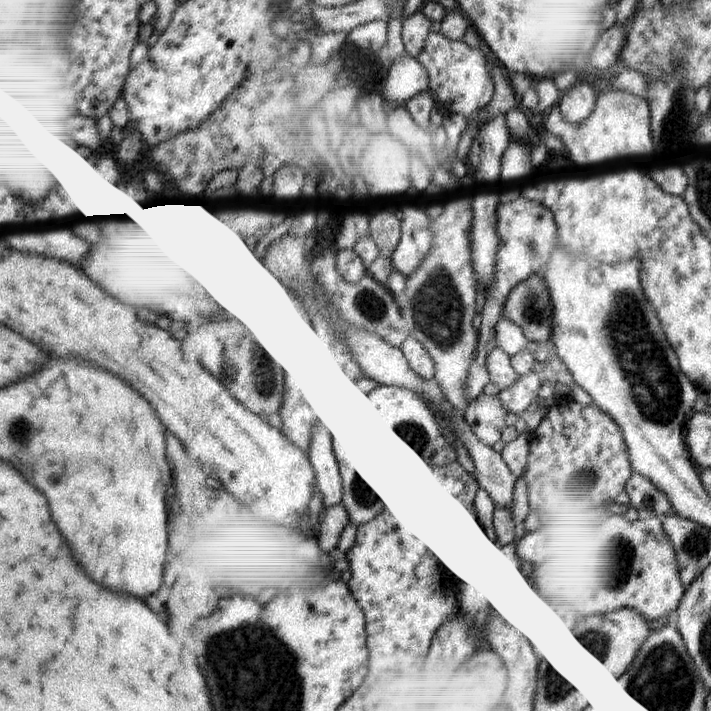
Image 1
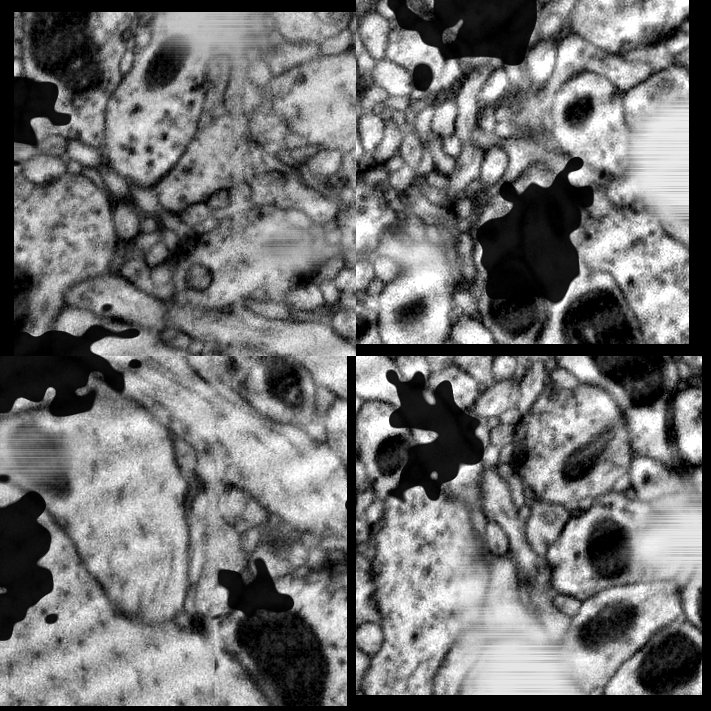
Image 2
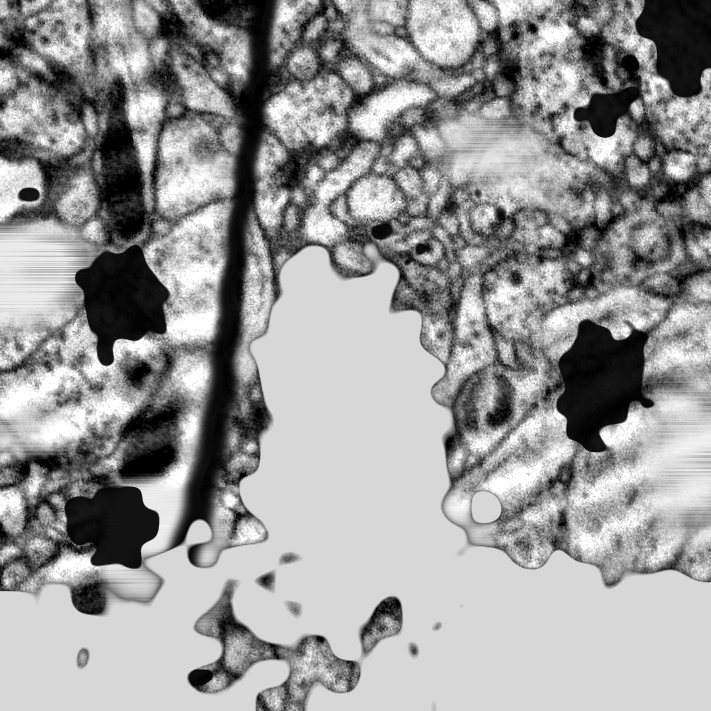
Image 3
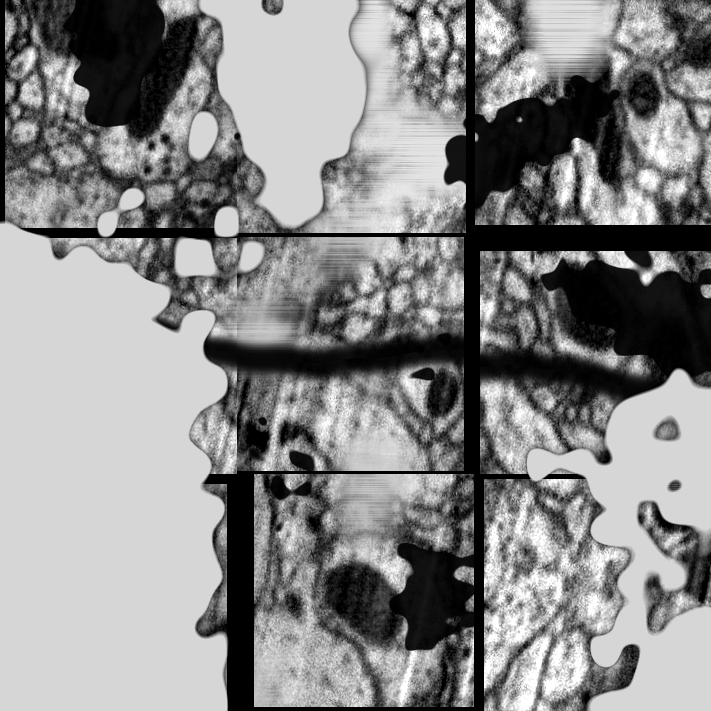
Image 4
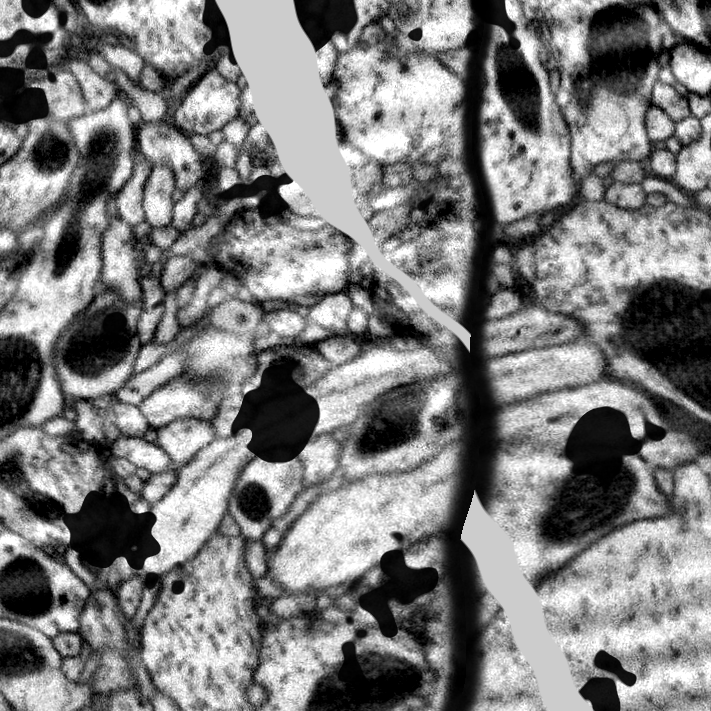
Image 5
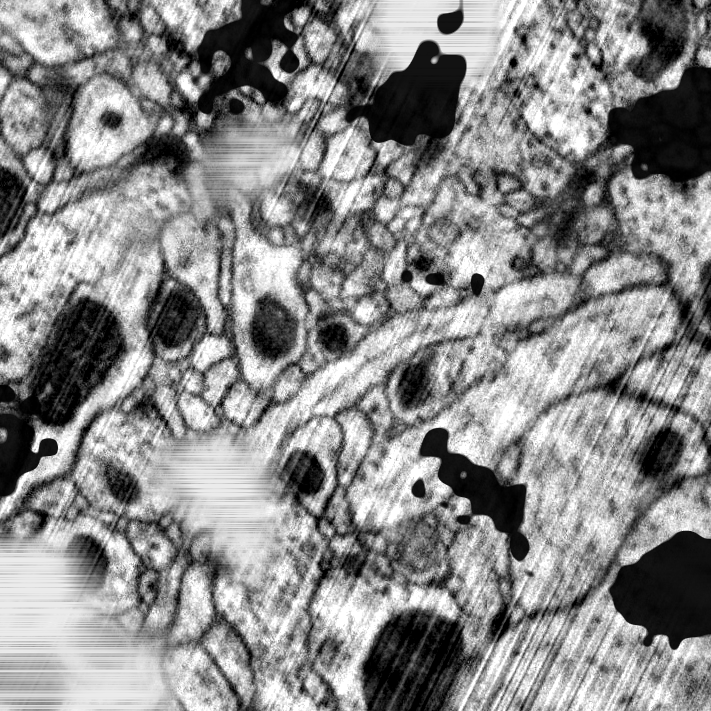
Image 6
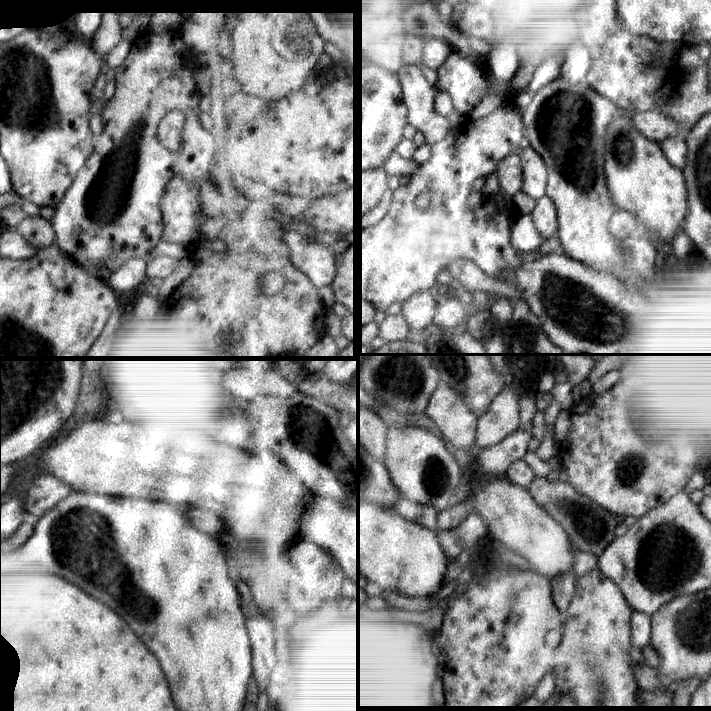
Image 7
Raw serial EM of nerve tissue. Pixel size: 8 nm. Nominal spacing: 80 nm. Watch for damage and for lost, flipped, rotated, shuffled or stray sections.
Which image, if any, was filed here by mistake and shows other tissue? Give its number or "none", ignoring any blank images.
none

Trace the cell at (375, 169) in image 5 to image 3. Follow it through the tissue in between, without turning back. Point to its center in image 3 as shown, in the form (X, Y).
(377, 198)

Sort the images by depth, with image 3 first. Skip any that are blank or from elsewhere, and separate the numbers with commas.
3, 1, 6, 2, 5, 4, 7

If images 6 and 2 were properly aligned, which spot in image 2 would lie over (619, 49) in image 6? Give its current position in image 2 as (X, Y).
(105, 61)

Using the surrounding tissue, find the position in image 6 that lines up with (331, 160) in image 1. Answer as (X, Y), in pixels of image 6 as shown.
(404, 159)

